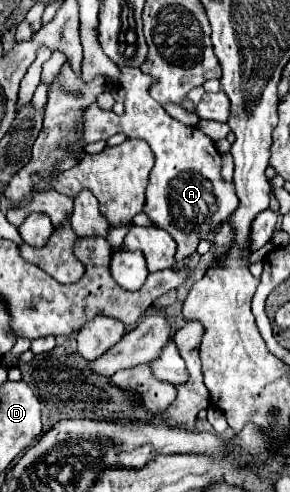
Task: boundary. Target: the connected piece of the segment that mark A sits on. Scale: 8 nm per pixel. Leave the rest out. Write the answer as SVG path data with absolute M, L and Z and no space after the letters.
M121 69L123 77L115 81L127 93L125 113L115 115L111 111L101 111L97 103L85 109L85 131L83 141L93 143L99 139L109 139L115 133L125 133L127 137L143 139L149 143L155 155L155 167L149 177L145 213L155 223L155 227L165 229L177 241L177 261L183 261L195 253L199 239L209 239L213 229L221 225L229 213L237 207L237 195L233 183L221 181L221 155L217 155L215 143L203 135L197 127L189 127L173 119L163 111L163 107L151 99L149 85L153 79L143 75L141 69Z

